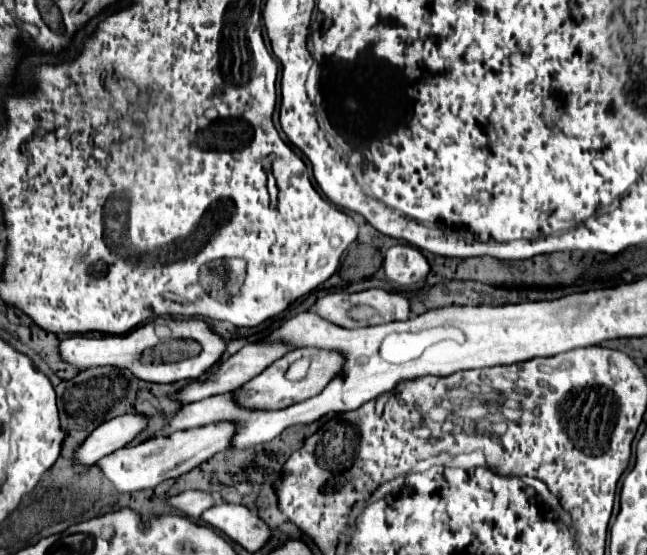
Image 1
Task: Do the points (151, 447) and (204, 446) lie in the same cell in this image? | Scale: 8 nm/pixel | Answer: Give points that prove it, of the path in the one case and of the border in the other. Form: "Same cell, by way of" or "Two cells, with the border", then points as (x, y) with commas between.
Same cell, by way of (178, 452)

